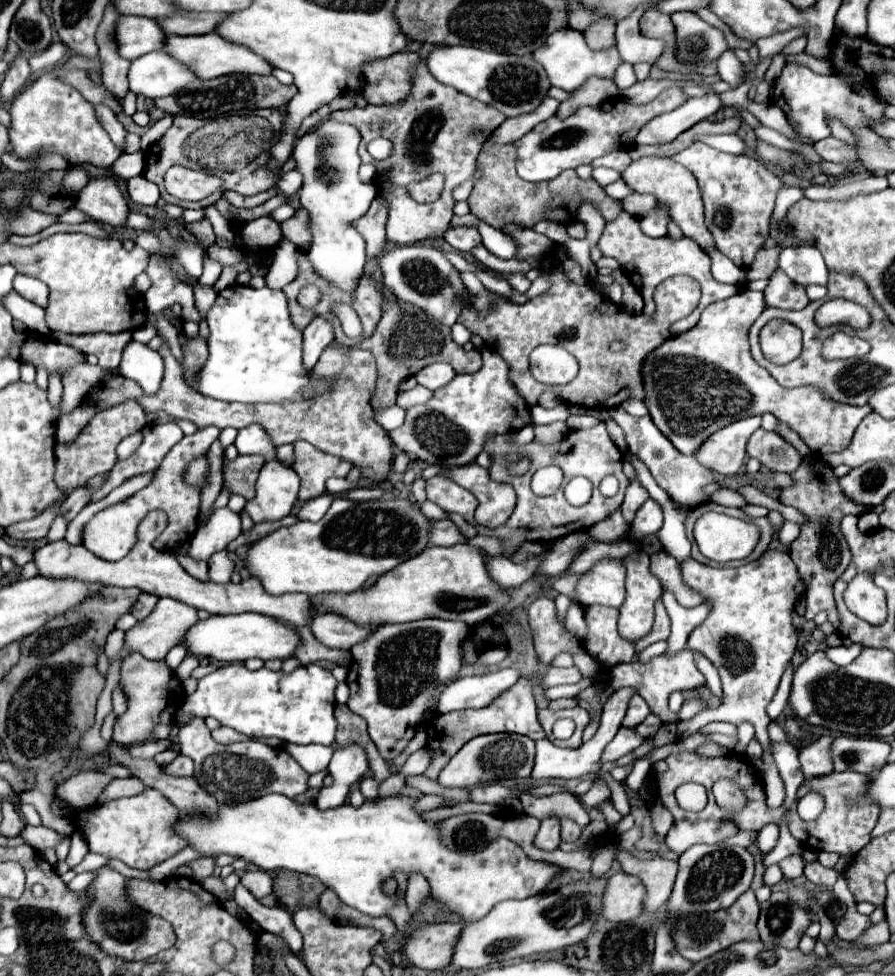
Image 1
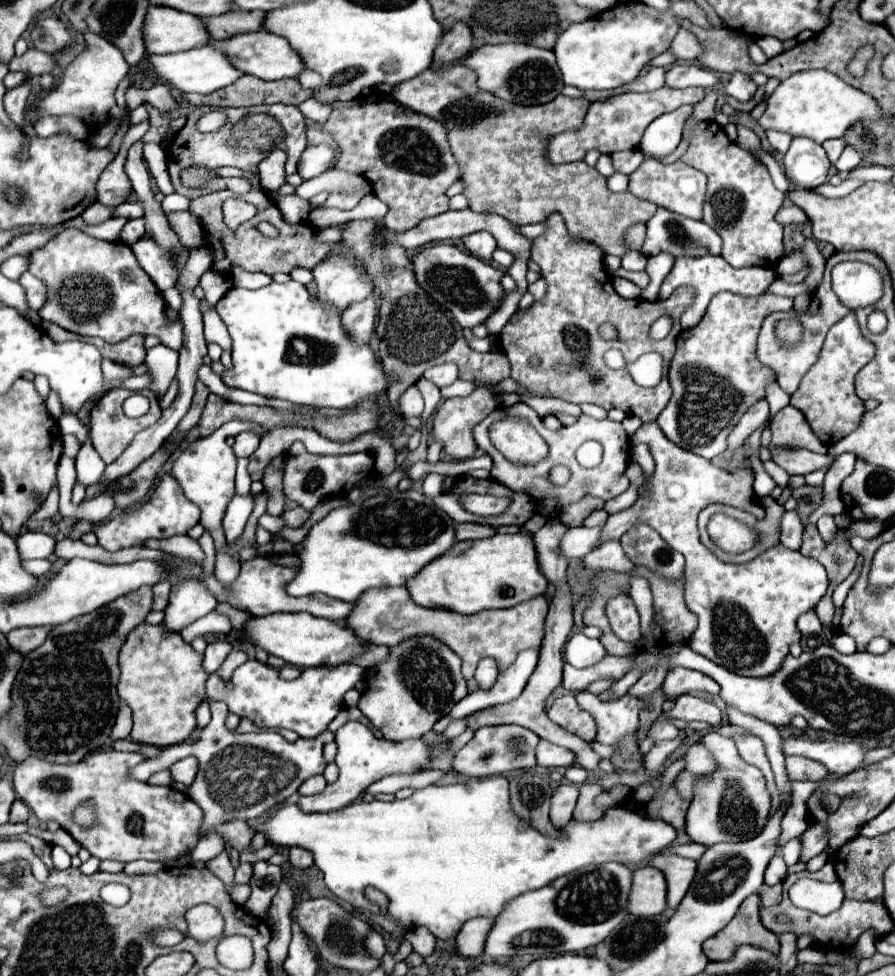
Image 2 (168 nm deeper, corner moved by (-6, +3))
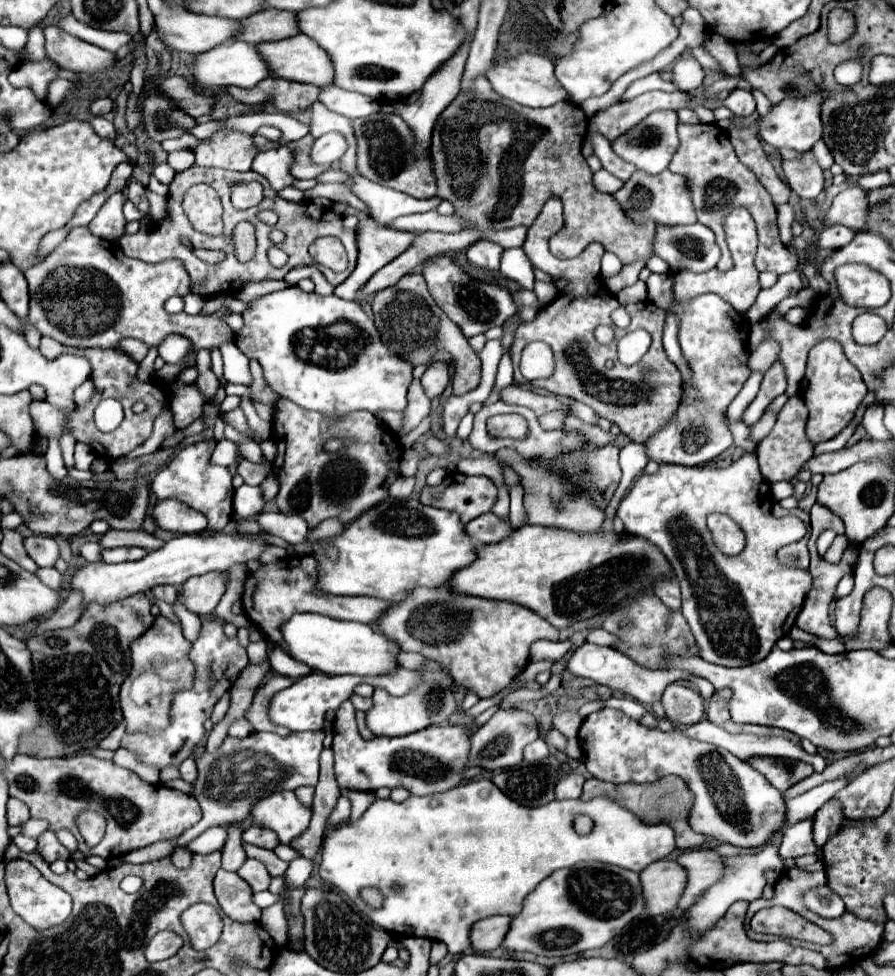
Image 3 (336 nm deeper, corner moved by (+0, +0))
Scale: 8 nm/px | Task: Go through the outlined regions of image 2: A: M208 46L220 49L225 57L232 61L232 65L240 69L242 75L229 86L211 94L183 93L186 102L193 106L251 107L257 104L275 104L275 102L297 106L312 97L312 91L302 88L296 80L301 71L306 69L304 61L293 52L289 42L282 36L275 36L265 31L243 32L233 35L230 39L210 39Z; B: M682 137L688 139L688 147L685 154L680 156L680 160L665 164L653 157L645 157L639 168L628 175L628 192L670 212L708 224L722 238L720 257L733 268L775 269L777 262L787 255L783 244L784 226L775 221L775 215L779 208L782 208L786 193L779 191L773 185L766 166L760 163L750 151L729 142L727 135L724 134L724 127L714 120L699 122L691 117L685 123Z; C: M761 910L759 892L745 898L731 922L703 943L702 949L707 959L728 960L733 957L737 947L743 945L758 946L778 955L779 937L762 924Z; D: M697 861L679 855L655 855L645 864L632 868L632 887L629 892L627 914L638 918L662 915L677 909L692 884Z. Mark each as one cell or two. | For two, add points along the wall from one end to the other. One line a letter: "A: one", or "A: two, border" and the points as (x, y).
A: two, border (242, 75), (254, 75), (266, 80), (287, 77), (295, 79)
B: two, border (680, 158), (688, 165), (699, 169), (707, 180), (702, 205), (703, 220)
C: one
D: two, border (645, 863), (658, 869), (663, 874), (667, 887), (665, 891), (665, 906), (667, 909)

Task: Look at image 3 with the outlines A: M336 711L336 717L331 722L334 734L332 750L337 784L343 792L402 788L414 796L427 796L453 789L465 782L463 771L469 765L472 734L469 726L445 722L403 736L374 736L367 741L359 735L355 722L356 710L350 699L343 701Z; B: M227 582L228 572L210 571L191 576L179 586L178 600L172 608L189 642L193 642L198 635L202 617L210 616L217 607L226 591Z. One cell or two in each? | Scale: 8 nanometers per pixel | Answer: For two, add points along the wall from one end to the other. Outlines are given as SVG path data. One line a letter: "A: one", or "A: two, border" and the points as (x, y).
A: one
B: two, border (178, 599), (186, 608), (201, 617)

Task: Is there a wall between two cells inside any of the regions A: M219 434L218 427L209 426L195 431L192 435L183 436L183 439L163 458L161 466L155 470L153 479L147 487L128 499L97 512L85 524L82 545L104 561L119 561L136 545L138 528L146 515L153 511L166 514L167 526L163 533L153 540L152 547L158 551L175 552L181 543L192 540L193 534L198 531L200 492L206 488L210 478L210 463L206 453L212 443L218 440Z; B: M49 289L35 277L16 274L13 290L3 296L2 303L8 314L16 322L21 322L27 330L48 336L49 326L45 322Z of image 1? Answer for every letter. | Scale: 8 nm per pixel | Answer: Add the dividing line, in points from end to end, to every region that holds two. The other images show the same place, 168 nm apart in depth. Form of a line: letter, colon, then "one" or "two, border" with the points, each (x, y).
A: two, border (205, 455), (199, 455), (194, 458), (182, 471), (183, 482), (200, 491)
B: two, border (13, 290), (16, 290), (25, 298), (43, 308)

